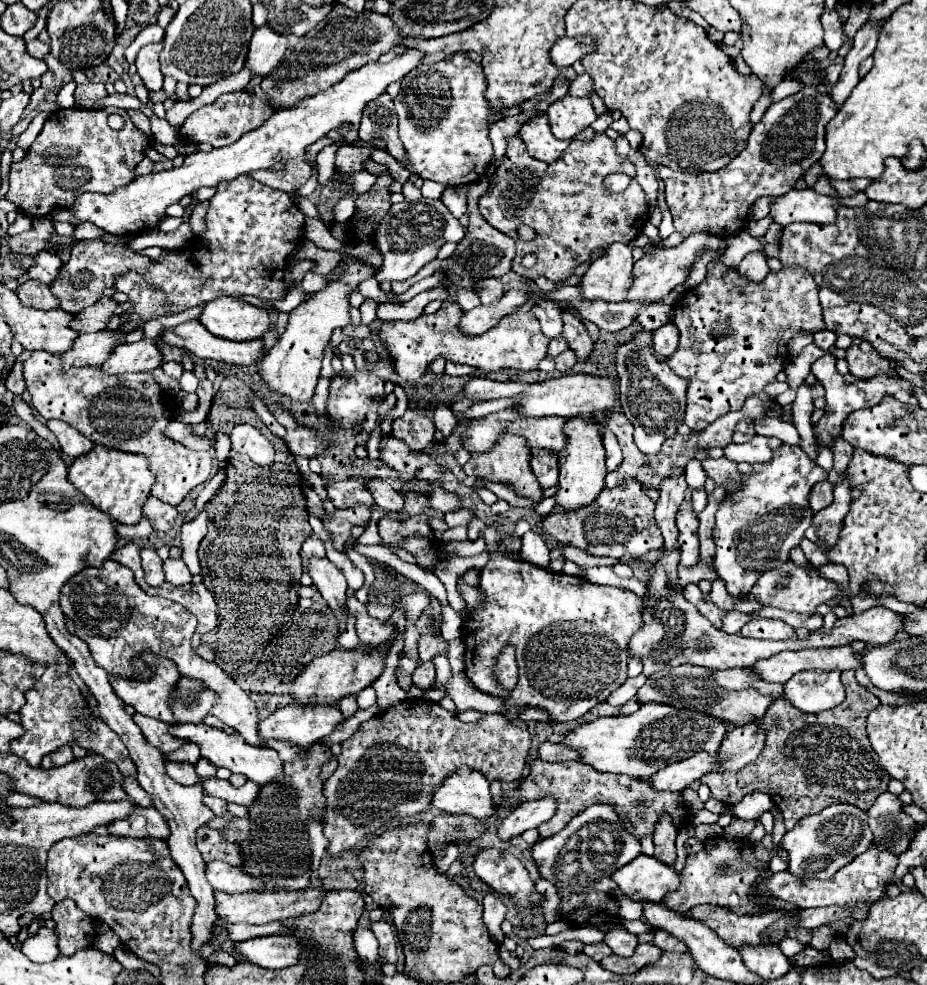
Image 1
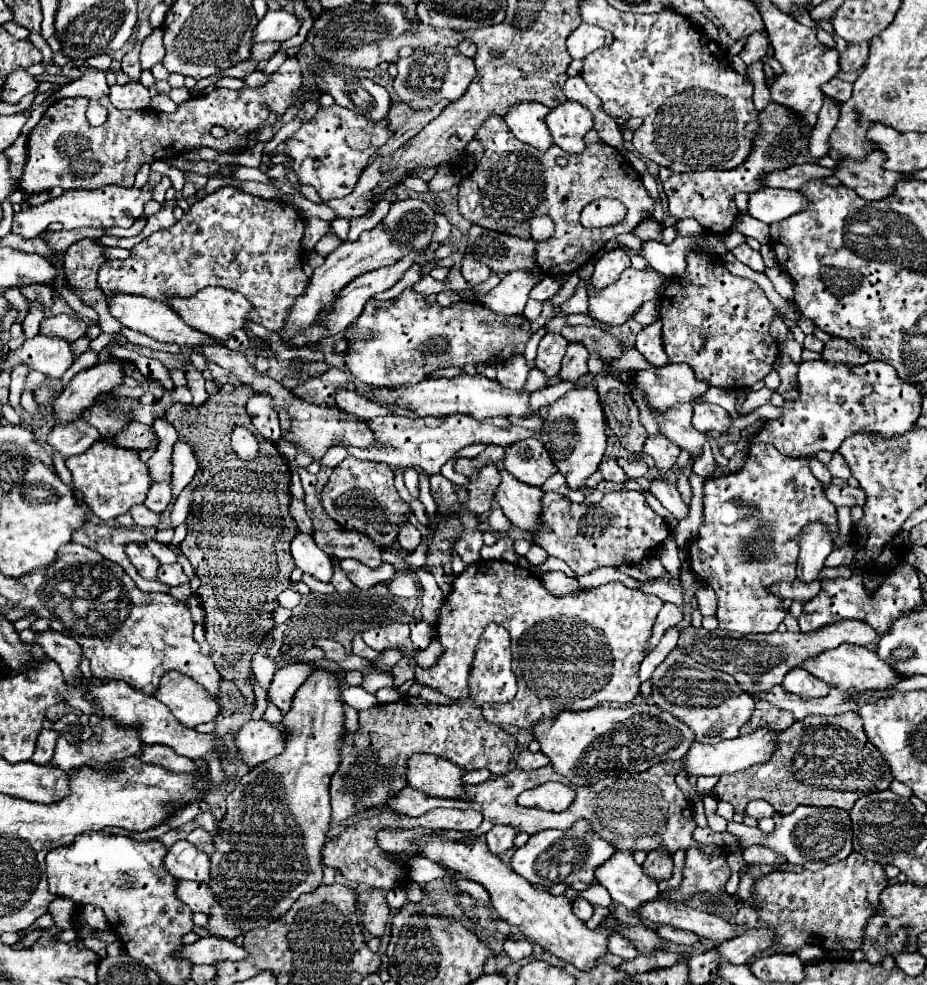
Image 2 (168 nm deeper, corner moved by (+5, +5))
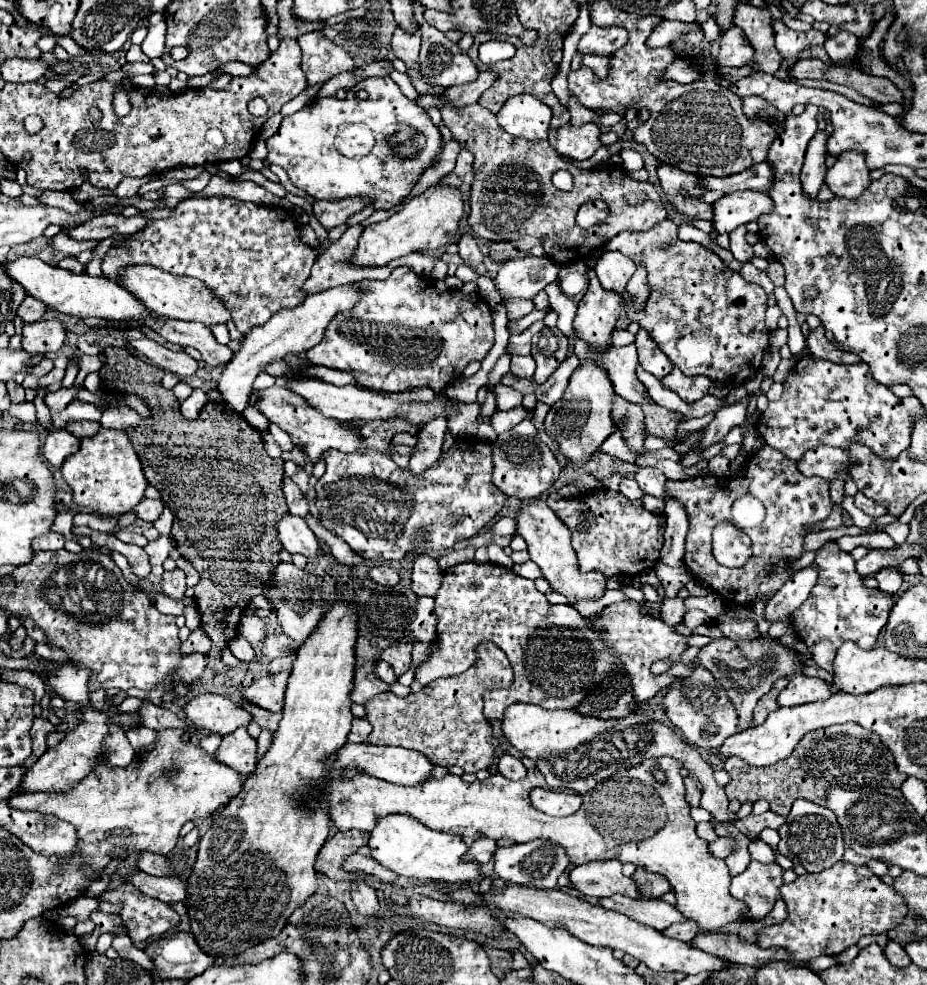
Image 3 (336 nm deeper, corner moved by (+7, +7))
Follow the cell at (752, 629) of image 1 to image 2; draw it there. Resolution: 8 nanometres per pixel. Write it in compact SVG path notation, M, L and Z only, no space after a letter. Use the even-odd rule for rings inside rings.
M753 443L749 447L747 461L741 471L727 473L719 479L705 479L703 483L703 521L699 525L699 535L695 541L695 547L689 547L689 559L691 569L713 587L717 593L717 621L719 629L737 631L737 633L773 633L777 631L779 623L785 619L785 607L783 599L779 595L771 595L769 589L775 583L781 581L793 581L795 579L795 567L799 559L799 535L805 525L811 523L823 523L829 533L835 537L839 533L839 521L837 521L837 509L831 501L827 501L825 487L813 477L809 469L807 459L787 459L787 455L781 455L775 451L775 447L767 443ZM725 501L733 503L753 503L755 511L749 519L735 521L731 525L721 525L715 521L715 511Z

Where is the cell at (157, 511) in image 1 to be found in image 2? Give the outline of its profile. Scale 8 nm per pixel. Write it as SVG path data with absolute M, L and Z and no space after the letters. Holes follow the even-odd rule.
M145 505L131 507L131 517L137 527L155 527L161 519L161 515L153 515L153 511L147 511Z

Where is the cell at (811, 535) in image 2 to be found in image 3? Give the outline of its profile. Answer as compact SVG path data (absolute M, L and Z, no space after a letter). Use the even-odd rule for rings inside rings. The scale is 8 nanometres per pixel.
M815 563L809 567L793 573L789 581L777 591L777 595L765 605L765 615L769 621L777 621L779 617L789 617L793 609L797 609L811 593L815 581L817 581L819 569Z

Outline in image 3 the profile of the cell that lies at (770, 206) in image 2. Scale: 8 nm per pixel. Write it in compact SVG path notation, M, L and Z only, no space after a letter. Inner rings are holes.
M737 191L721 197L715 205L713 229L719 233L731 233L737 225L757 221L761 215L773 211L773 199L765 193Z

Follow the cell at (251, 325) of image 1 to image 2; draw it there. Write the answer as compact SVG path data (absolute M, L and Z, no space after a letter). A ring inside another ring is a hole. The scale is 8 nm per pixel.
M205 287L201 291L197 291L195 295L189 297L173 297L167 301L169 307L173 307L177 311L177 315L193 329L225 341L235 329L241 329L247 323L247 313L251 311L251 303L247 299L243 299L243 295L235 293L235 291L227 291L223 287Z

